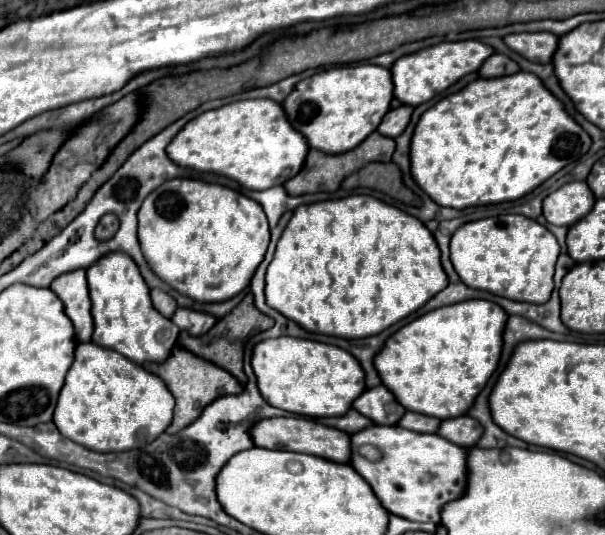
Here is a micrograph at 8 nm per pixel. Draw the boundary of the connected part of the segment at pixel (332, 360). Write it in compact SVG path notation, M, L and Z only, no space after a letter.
M300 337L260 341L252 353L252 369L258 389L270 405L304 417L344 415L354 397L366 389L364 371L348 351Z

